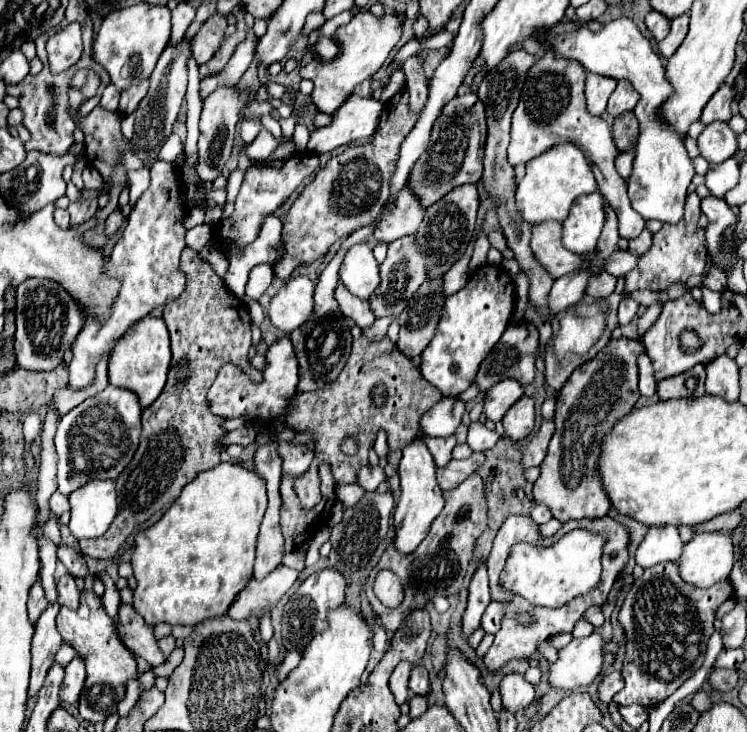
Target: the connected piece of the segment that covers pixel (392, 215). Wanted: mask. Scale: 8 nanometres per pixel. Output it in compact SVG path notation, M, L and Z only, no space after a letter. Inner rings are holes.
M403 188L395 198L395 206L383 212L383 218L373 232L373 240L389 244L397 238L413 236L423 220L423 214L423 206L419 206L417 198Z

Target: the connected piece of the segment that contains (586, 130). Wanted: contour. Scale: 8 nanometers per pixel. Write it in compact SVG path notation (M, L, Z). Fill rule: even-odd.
M545 52L545 56L541 56L529 68L519 104L513 112L509 162L513 166L527 164L531 158L543 154L555 144L573 142L585 152L587 160L593 166L593 174L599 184L601 196L609 200L609 204L619 216L619 236L625 240L633 240L643 232L645 220L639 218L639 214L635 214L635 210L631 208L627 196L627 184L615 170L613 158L617 156L617 148L613 144L613 134L609 124L599 116L591 116L585 108L585 76L587 70L579 62L557 60L549 52Z

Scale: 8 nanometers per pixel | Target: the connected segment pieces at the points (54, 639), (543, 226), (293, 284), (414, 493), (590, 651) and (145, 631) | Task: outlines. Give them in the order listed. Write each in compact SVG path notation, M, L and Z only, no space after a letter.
M49 604L49 610L43 612L43 616L39 618L39 622L35 626L33 644L31 644L33 666L31 666L31 682L29 682L29 694L27 694L29 698L33 698L39 692L39 688L43 686L45 674L51 668L59 646L63 644L61 634L57 632L57 626L55 626L57 612L59 612L59 606Z
M541 222L531 228L531 250L535 258L547 268L553 278L561 278L569 272L575 272L583 258L569 252L561 242L561 224L559 222Z
M295 276L273 298L269 320L277 330L291 332L307 322L313 310L313 282L307 276Z
M421 438L413 440L409 446L403 448L403 458L399 462L399 476L401 476L401 496L395 506L393 524L395 524L395 540L393 546L399 554L413 554L417 546L427 536L433 520L443 510L443 490L435 480L435 462L427 446L423 446Z
M599 634L571 640L559 650L559 658L549 666L547 682L555 690L571 692L591 684L601 672L603 640Z
M119 604L119 614L115 622L115 630L119 640L133 652L135 656L143 658L151 666L159 666L165 662L163 652L157 646L157 640L153 636L153 628L143 622L143 618L135 616L133 606Z

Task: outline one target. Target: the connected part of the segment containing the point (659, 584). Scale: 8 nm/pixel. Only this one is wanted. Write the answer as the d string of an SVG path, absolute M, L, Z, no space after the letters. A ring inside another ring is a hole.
M661 562L647 568L641 578L635 578L619 610L619 624L627 638L627 654L621 668L625 688L613 696L613 702L617 706L639 704L653 708L689 680L705 660L715 612L727 598L731 598L731 584L727 580L705 590L687 586L679 580L675 562Z

